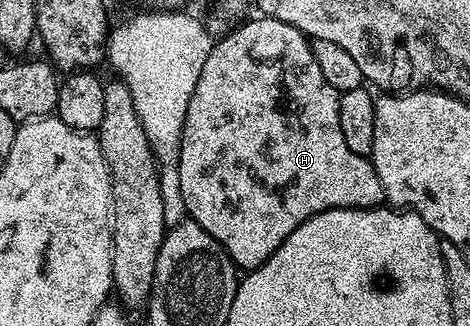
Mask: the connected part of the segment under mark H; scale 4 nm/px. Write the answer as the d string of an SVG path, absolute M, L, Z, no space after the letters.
M251 17L238 29L228 36L217 39L211 45L210 55L208 60L204 60L200 80L192 92L192 100L184 116L182 146L178 150L178 179L187 215L222 245L235 266L246 272L264 264L264 260L268 260L268 256L272 256L272 252L276 252L276 248L280 248L283 240L297 226L304 224L304 220L325 210L368 210L381 207L384 202L380 176L374 170L373 161L367 155L352 152L352 148L348 148L348 143L344 140L344 132L340 132L340 104L338 103L340 91L332 88L324 72L320 72L320 64L316 64L313 45L306 35L292 24L284 24L275 18L257 17Z

